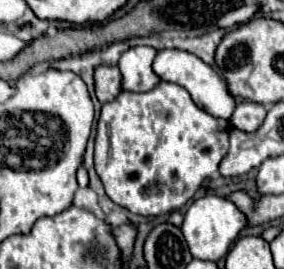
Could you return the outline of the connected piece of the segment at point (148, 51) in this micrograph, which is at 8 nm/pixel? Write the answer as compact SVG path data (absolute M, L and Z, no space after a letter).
M137 46L129 48L121 60L119 70L123 74L123 90L129 92L149 92L153 86L161 82L157 74L153 74L153 58L157 50L151 46Z

